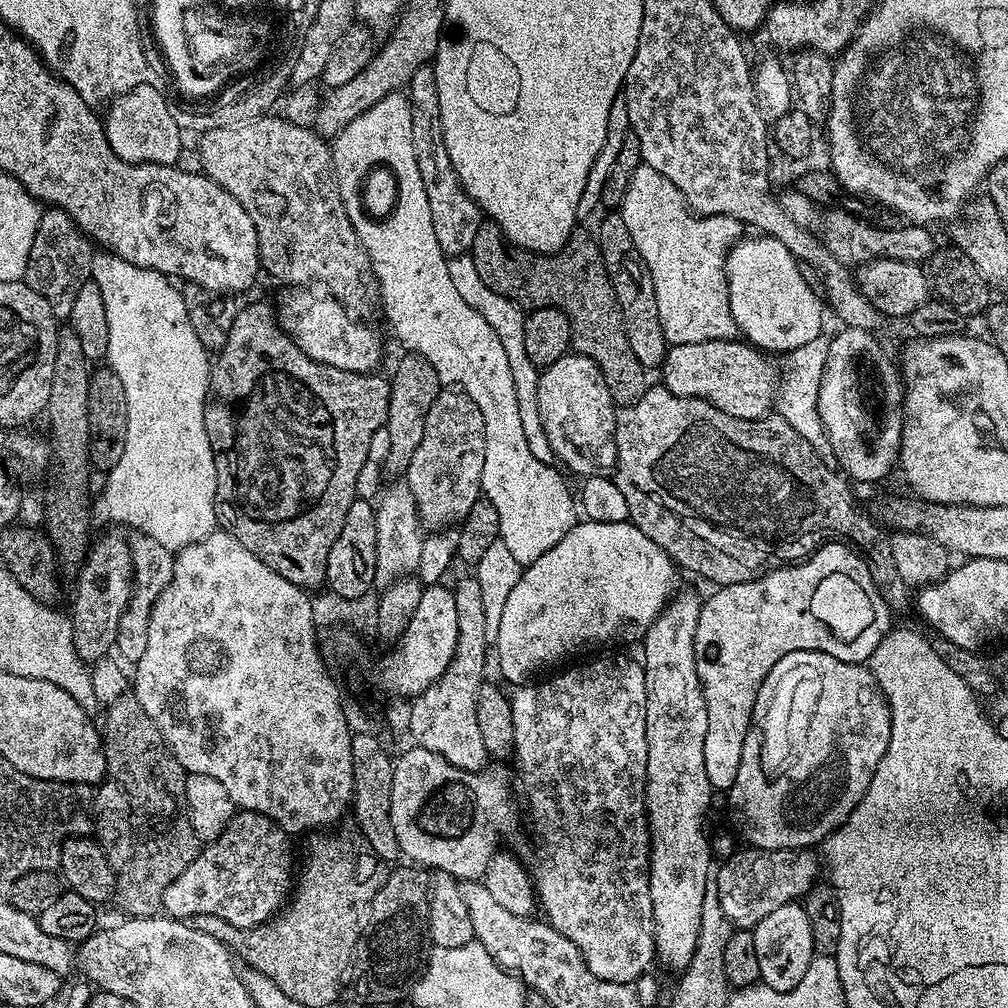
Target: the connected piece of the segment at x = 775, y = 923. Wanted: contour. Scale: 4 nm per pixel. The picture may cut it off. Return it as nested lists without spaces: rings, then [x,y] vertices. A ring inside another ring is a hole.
[[[793,902],[778,906],[778,910],[766,914],[766,918],[762,918],[762,922],[751,929],[751,934],[754,938],[754,954],[758,954],[761,981],[779,992],[797,988],[814,959],[814,938],[810,938],[810,918],[806,918],[803,903]]]

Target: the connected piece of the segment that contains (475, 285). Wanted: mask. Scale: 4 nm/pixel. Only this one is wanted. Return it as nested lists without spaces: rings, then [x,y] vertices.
[[[471,255],[451,257],[448,261],[450,270],[450,282],[458,289],[458,295],[466,301],[470,310],[478,310],[490,330],[498,334],[498,342],[502,342],[502,350],[506,350],[506,359],[510,361],[510,378],[514,378],[514,394],[518,398],[518,415],[522,418],[522,430],[526,433],[526,446],[530,446],[530,454],[538,458],[538,462],[546,462],[555,465],[557,463],[554,450],[546,438],[546,430],[542,426],[542,418],[538,414],[538,382],[540,381],[541,369],[526,355],[526,326],[524,325],[525,309],[519,308],[514,301],[508,300],[502,294],[494,294],[486,282],[478,274]]]

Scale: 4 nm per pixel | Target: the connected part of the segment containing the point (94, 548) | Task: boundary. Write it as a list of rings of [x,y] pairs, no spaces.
[[[100,536],[91,541],[84,563],[79,565],[76,576],[76,597],[72,600],[72,633],[74,650],[85,662],[101,660],[113,651],[116,643],[118,622],[125,606],[132,597],[132,559],[130,558],[129,537]]]

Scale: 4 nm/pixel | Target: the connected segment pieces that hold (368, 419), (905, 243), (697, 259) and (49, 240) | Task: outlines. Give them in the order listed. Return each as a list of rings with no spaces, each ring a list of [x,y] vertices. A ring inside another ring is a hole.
[[[248,304],[239,309],[234,318],[234,326],[230,326],[230,334],[226,338],[226,346],[211,361],[208,374],[208,397],[204,403],[204,425],[208,441],[212,447],[214,470],[216,471],[216,493],[214,494],[214,510],[219,527],[229,532],[254,558],[262,558],[270,570],[282,574],[286,582],[294,582],[294,586],[305,590],[313,590],[327,581],[326,562],[330,558],[330,546],[338,542],[338,534],[342,534],[342,522],[346,522],[346,510],[358,498],[356,483],[358,473],[362,470],[362,462],[366,462],[366,454],[370,450],[370,438],[387,422],[387,407],[390,406],[391,386],[387,379],[376,376],[372,372],[351,372],[338,370],[334,366],[326,366],[314,362],[299,346],[285,334],[276,319],[276,308],[268,304]]]
[[[832,208],[823,213],[824,236],[822,242],[838,262],[849,266],[868,264],[872,260],[901,260],[911,264],[920,264],[927,261],[937,251],[938,244],[932,241],[927,227],[919,224],[905,223],[904,228],[875,228],[864,220],[859,220],[852,212],[844,208]]]
[[[643,162],[634,170],[618,211],[626,222],[626,230],[630,230],[637,256],[644,261],[644,267],[652,275],[652,299],[665,341],[674,345],[733,339],[738,329],[728,309],[728,282],[724,278],[724,262],[733,244],[741,239],[740,221],[729,216],[693,214],[685,204],[684,195],[678,186],[674,186],[670,178],[658,174],[654,166]]]
[[[49,207],[47,210],[41,211],[40,225],[34,234],[34,246],[30,246],[30,258],[26,262],[26,274],[23,281],[38,294],[42,294],[42,298],[46,298],[46,302],[50,302],[50,310],[57,321],[68,320],[70,310],[74,310],[74,298],[78,298],[78,290],[82,290],[85,282],[92,279],[93,255],[94,248],[88,237],[80,231],[80,227],[62,209]]]

